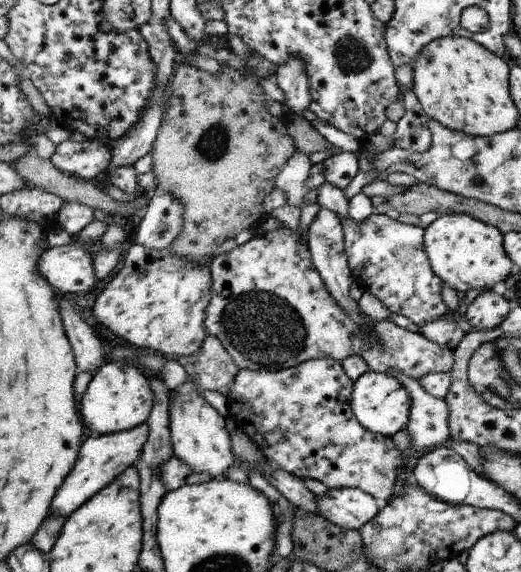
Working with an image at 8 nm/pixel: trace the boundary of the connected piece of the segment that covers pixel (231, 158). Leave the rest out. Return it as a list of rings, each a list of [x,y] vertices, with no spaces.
[[[256,50],[242,59],[253,76],[230,66],[222,66],[217,74],[213,74],[179,60],[168,81],[161,126],[150,151],[153,155],[152,172],[159,181],[155,191],[173,193],[185,209],[183,230],[167,251],[202,264],[210,265],[216,247],[225,239],[236,237],[242,229],[252,229],[254,221],[260,219],[265,210],[264,197],[268,197],[276,187],[277,175],[297,153],[293,136],[289,134],[288,119],[279,118],[269,110],[268,97],[257,80],[274,79],[278,65],[260,56]]]

